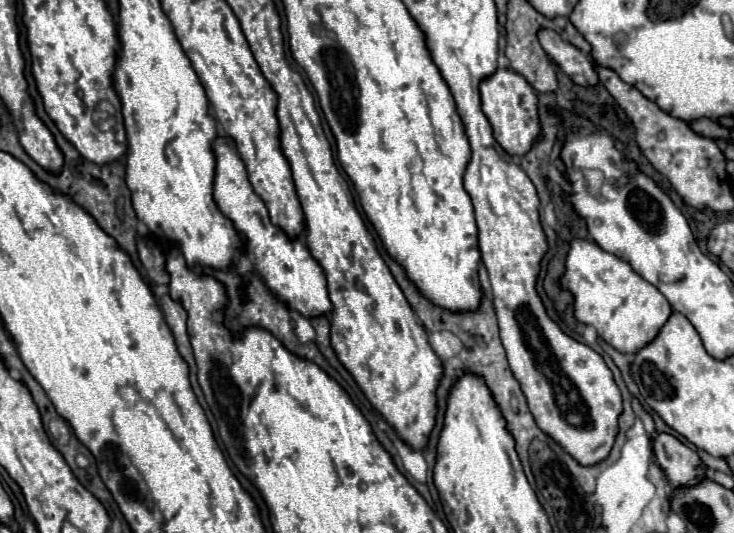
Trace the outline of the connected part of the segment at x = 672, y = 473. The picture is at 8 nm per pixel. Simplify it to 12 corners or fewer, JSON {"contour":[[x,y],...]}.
{"contour":[[670,433],[652,451],[672,487],[694,485],[704,467],[694,449]]}

